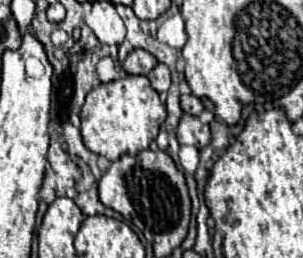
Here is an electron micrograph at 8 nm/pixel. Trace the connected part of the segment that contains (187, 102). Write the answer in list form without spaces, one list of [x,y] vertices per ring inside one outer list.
[[[182,95],[182,97],[180,97],[180,107],[182,107],[184,113],[188,113],[188,115],[196,115],[196,117],[204,111],[200,99],[194,97],[194,95]]]

